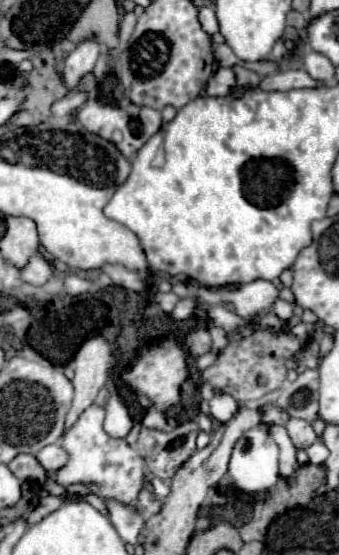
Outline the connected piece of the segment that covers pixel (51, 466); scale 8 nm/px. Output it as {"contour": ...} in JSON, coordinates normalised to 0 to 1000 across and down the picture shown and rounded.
{"contour":[[[147,800],[130,811],[118,811],[106,825],[118,829],[118,836],[136,847],[165,850],[165,847],[177,847],[177,840],[189,840],[189,832],[201,832],[201,814],[177,800]]]}

